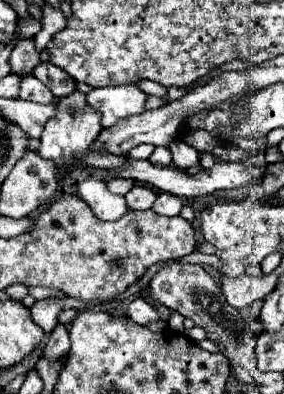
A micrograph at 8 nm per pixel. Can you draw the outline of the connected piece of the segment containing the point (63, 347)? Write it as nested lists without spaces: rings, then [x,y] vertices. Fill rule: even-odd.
[[[58,324],[58,326],[52,330],[52,334],[50,334],[50,338],[48,338],[46,346],[44,346],[42,356],[44,356],[46,360],[50,360],[50,362],[56,362],[56,360],[66,358],[68,352],[70,352],[68,330],[66,330],[64,324]]]

